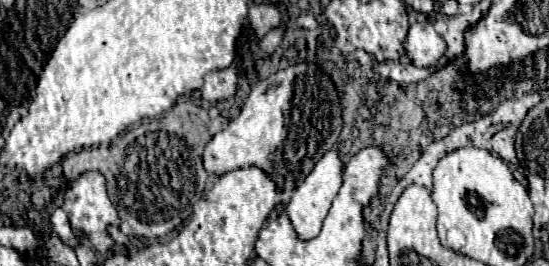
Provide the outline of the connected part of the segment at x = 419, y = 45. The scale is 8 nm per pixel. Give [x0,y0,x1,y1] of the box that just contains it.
[403,18,447,68]

